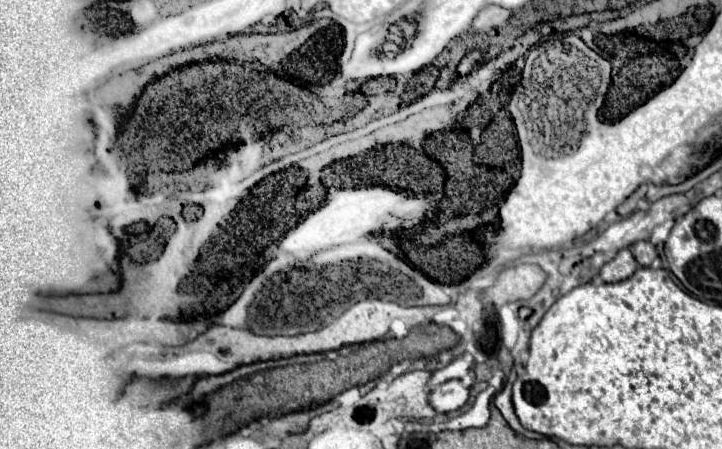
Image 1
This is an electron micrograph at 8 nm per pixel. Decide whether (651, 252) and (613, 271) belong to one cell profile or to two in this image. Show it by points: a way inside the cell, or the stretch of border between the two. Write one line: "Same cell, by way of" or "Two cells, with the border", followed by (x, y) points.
Two cells, with the border (629, 248), (632, 251), (633, 257), (635, 257), (635, 259), (637, 260), (638, 266)

